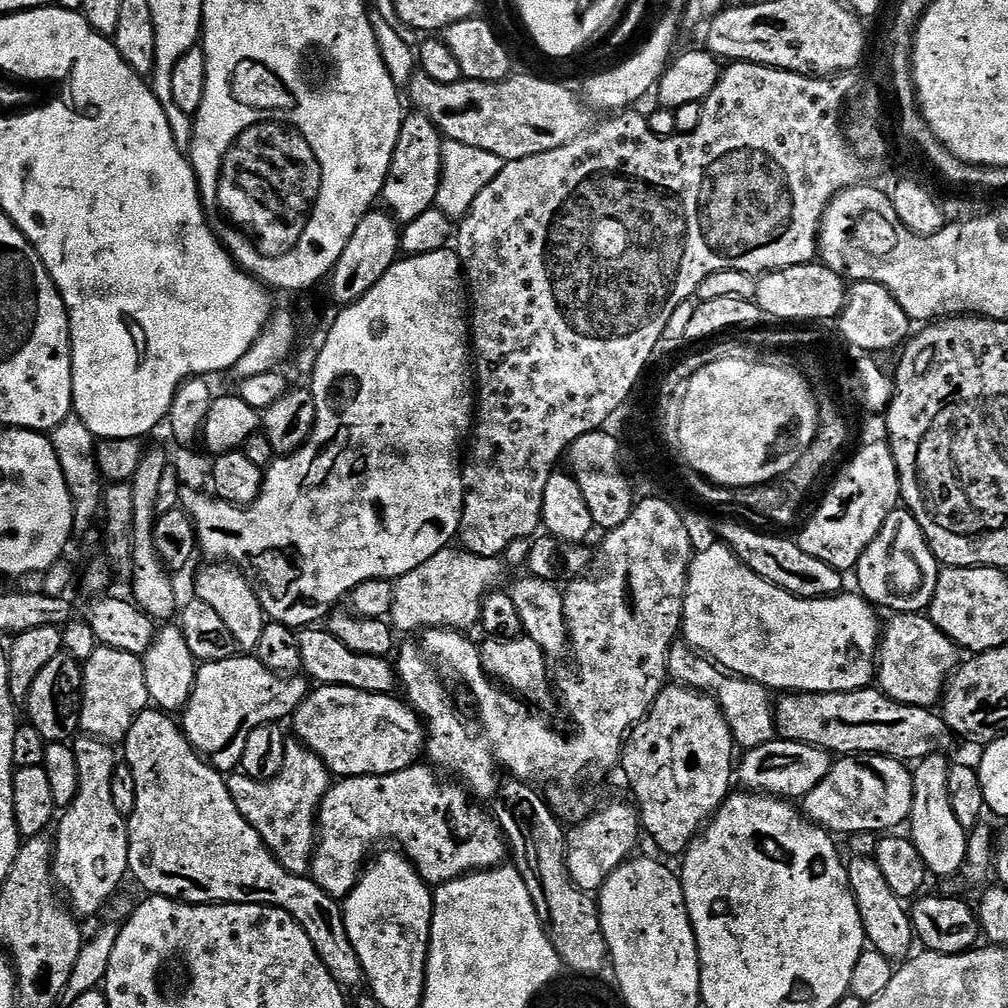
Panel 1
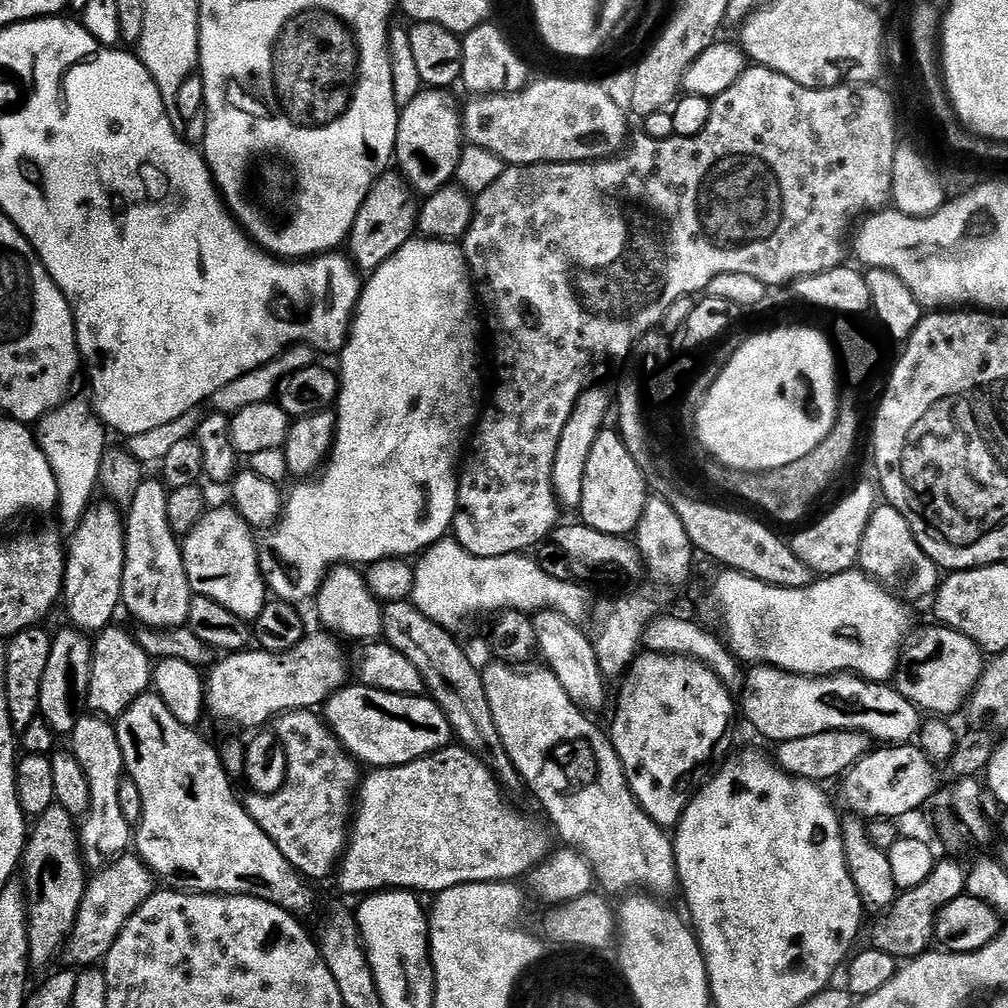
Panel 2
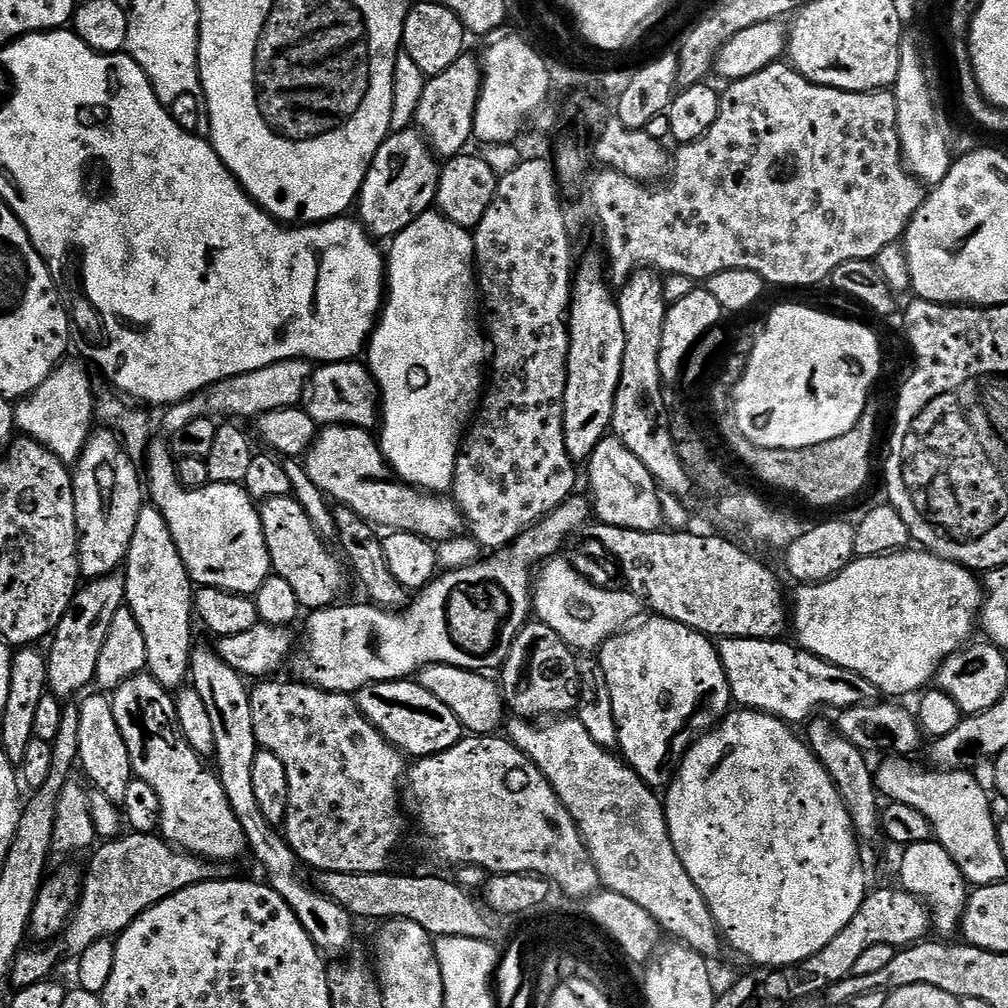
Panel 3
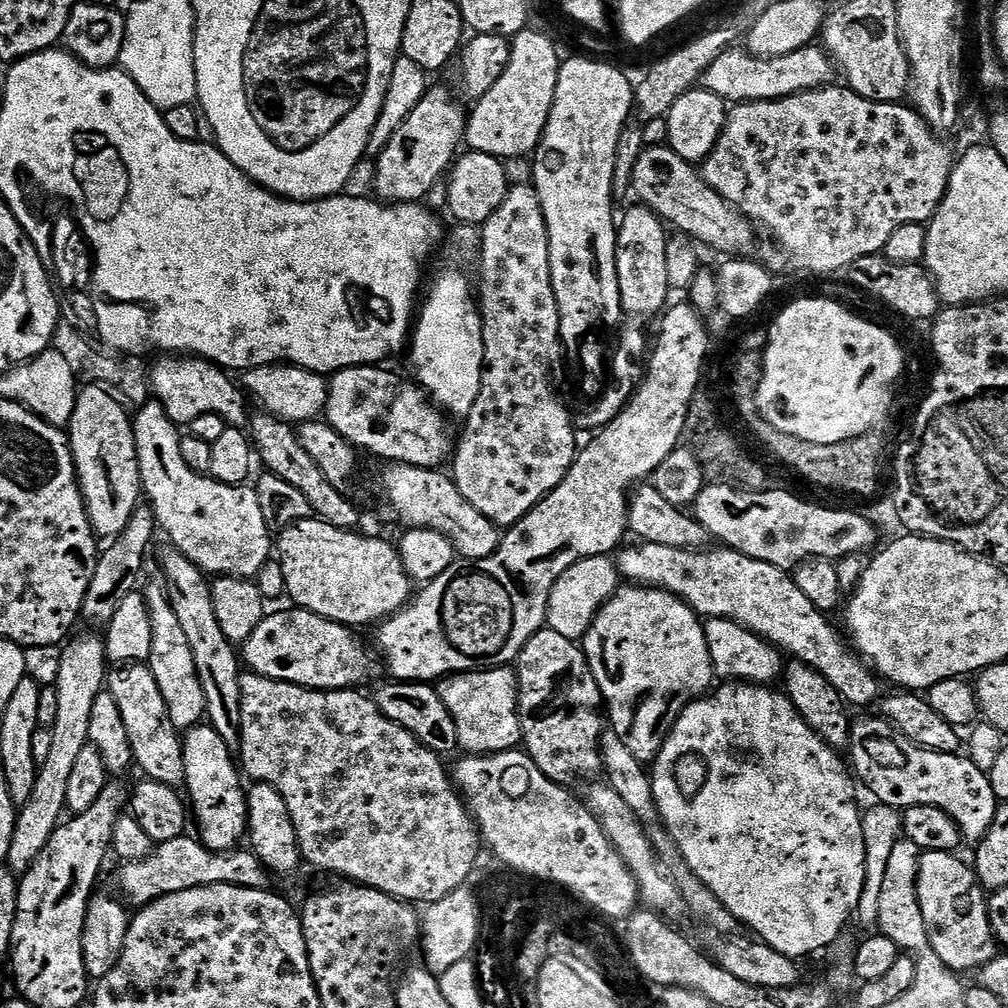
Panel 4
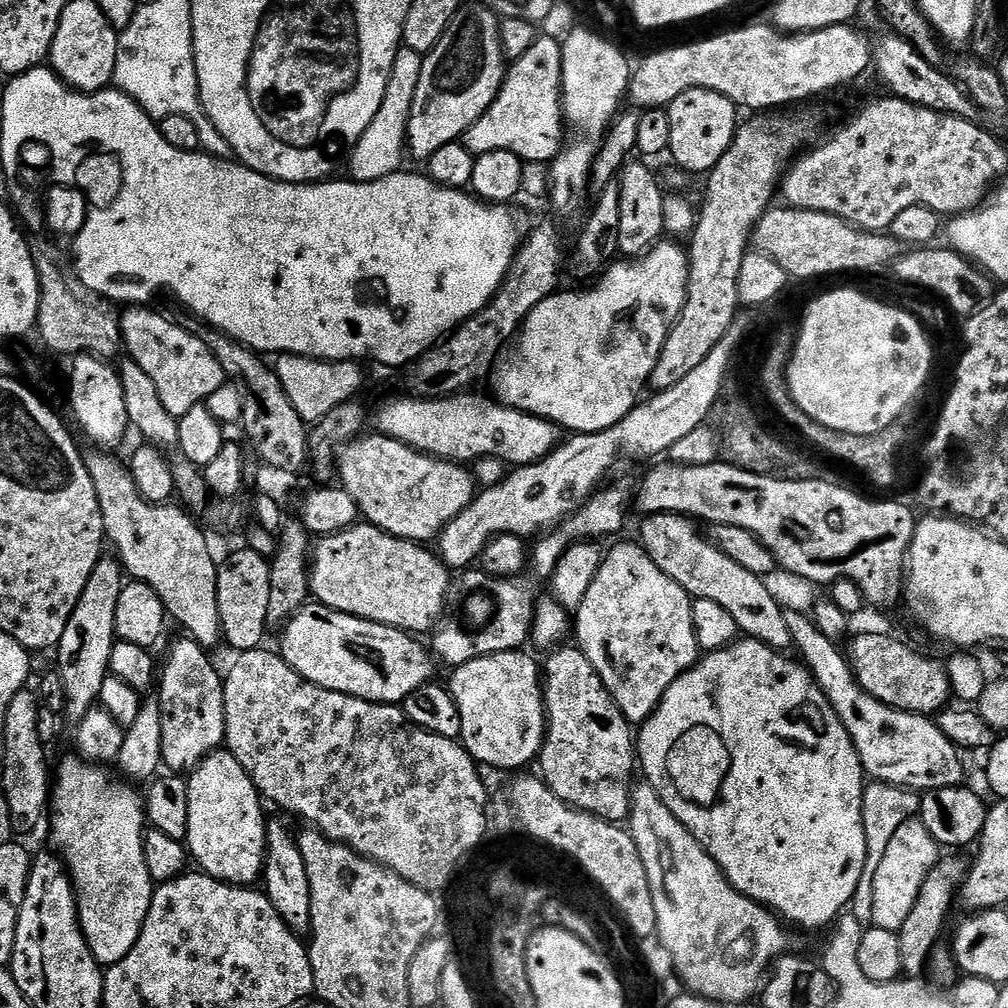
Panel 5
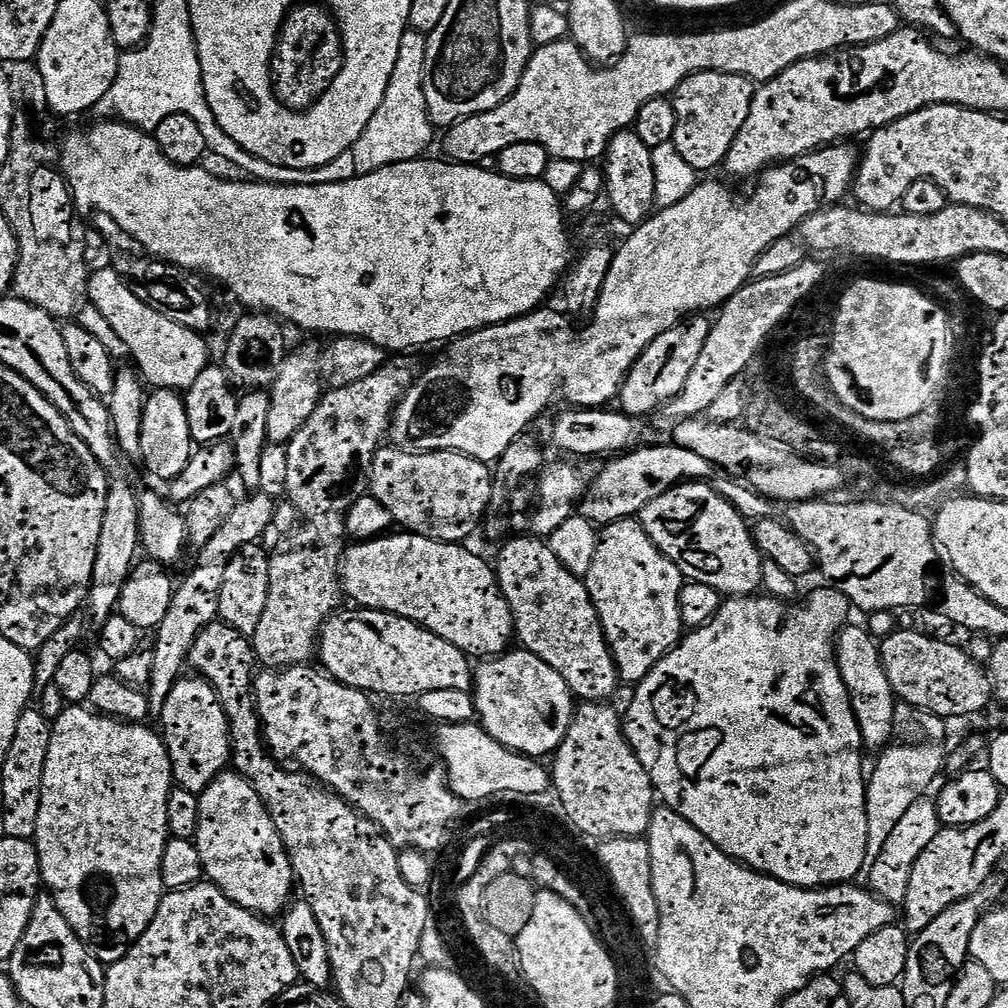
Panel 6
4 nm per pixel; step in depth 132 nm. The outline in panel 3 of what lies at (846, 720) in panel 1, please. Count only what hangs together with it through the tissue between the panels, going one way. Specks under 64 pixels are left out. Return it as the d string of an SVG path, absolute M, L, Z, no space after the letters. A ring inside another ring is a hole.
M733 636L719 641L720 661L726 670L726 678L730 682L732 699L741 709L764 712L767 716L782 720L789 726L797 726L796 724L803 725L813 719L819 713L816 712L819 708L843 710L859 704L871 704L881 699L882 693L870 682L866 682L866 678L845 668L834 666L814 654L797 650L791 643L789 643L790 645L784 643L783 639L755 640L754 638L734 638Z

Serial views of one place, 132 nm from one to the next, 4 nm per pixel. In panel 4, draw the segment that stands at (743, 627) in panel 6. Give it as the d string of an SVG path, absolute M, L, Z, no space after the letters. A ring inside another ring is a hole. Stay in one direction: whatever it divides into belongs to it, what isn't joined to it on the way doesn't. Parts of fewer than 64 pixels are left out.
M724 682L721 685L720 689L717 687L684 707L651 765L652 789L659 819L674 848L688 863L687 869L714 893L722 907L731 913L733 921L740 923L741 920L756 935L753 937L778 950L778 954L793 958L812 956L823 948L831 949L840 934L848 928L848 919L851 916L853 919L866 882L866 842L862 838L862 808L856 805L857 781L845 757L843 760L840 757L843 755L805 722L783 691L775 692L775 687L747 682Z

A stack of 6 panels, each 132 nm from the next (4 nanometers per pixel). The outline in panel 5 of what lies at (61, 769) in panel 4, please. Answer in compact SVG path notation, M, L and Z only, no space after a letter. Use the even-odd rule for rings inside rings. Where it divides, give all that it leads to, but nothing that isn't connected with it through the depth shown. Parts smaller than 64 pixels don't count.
M101 558L94 566L94 574L90 574L90 582L86 582L86 590L82 590L82 598L78 598L78 606L74 606L74 614L70 614L70 622L66 622L60 643L54 649L68 699L66 716L69 721L79 722L91 708L97 707L102 682L110 674L110 650L118 639L114 610L118 610L118 594L122 594L125 583L126 573L119 559Z

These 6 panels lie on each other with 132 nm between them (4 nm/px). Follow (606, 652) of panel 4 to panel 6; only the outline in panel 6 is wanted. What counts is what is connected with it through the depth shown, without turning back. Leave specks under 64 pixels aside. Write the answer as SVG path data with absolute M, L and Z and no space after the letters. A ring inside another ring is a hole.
M639 519L619 520L599 529L594 563L586 583L625 685L639 684L654 670L656 663L680 643L685 631L680 617L680 591L685 582L678 566L654 546Z

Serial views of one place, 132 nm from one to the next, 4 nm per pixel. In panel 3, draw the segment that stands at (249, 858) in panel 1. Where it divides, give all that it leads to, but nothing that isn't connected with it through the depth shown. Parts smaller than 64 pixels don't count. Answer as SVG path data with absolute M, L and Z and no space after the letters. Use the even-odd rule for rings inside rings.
M132 676L110 696L122 742L130 750L135 779L150 782L160 803L159 835L177 849L209 862L236 860L248 852L246 834L234 818L226 790L211 767L193 750L180 729L173 693L153 676Z

